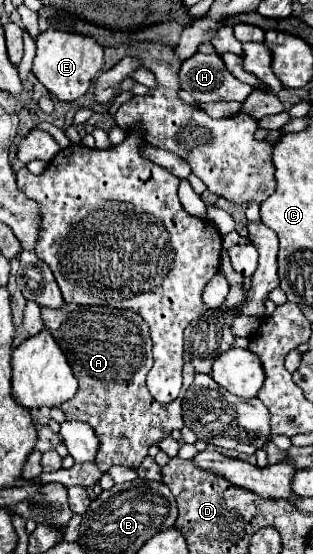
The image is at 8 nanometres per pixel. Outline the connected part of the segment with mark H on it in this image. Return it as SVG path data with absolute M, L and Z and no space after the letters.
M218 53L202 55L186 59L178 73L180 89L186 89L196 101L246 101L252 93L252 87L238 81L226 65L222 65L222 57Z

